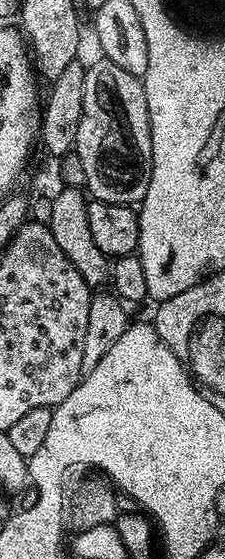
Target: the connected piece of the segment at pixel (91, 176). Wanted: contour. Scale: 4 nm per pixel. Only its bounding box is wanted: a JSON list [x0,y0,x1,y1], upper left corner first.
[73,58,151,206]

